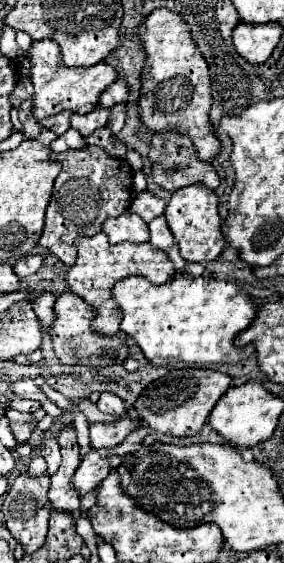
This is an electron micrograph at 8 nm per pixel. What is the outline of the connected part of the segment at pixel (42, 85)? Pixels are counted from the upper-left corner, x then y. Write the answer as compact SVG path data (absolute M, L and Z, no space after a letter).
M44 39L34 41L30 49L32 59L32 83L34 83L34 117L38 121L58 115L64 109L70 109L72 113L90 113L100 105L100 93L118 79L118 71L108 63L96 63L92 67L66 67L63 64L59 45L56 41Z

